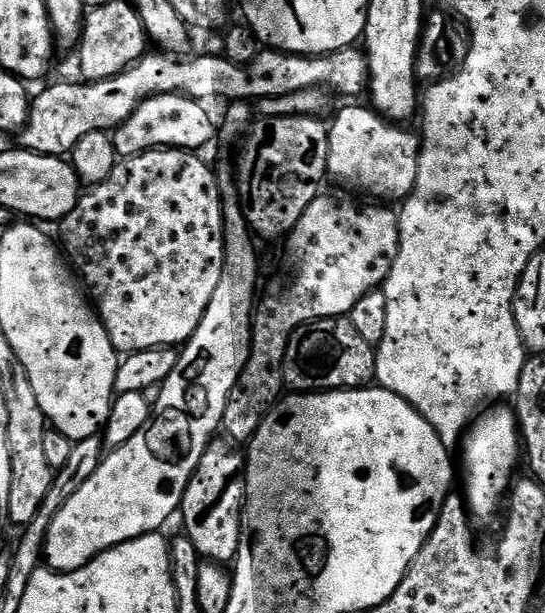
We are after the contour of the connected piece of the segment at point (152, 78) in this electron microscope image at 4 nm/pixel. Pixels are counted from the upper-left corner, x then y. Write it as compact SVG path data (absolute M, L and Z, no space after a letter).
M356 46L330 55L293 55L290 51L262 49L250 63L232 63L220 54L192 57L156 54L146 53L139 62L110 79L94 83L53 83L38 95L36 92L29 105L29 119L19 132L20 146L40 155L68 156L87 133L112 132L152 95L187 95L198 101L210 101L222 95L225 101L256 101L286 97L312 87L337 90L341 95L357 95L369 86L369 60L364 50Z

